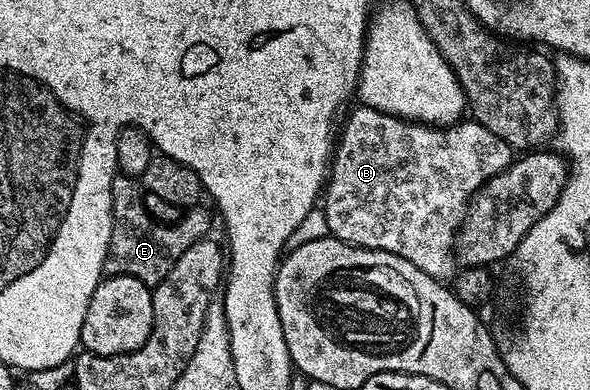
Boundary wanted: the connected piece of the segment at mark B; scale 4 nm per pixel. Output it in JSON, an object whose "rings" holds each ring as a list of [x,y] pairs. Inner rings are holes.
{"rings":[[[357,106],[357,109],[346,118],[345,129],[342,132],[340,129],[339,139],[335,144],[335,155],[331,160],[331,171],[323,189],[323,208],[325,204],[325,224],[329,227],[326,228],[328,235],[334,236],[337,240],[347,242],[351,246],[399,254],[399,258],[407,258],[407,262],[419,266],[419,270],[431,274],[431,278],[442,282],[452,281],[455,273],[458,271],[458,261],[455,259],[457,237],[461,231],[461,225],[464,224],[465,218],[469,214],[469,205],[473,197],[477,195],[479,189],[488,180],[495,178],[505,168],[509,167],[514,159],[515,150],[511,145],[503,142],[503,138],[491,134],[491,130],[487,130],[472,118],[465,118],[458,123],[448,126],[434,126],[432,124],[416,124],[413,120],[402,120],[400,116],[383,114],[374,108]]]}

